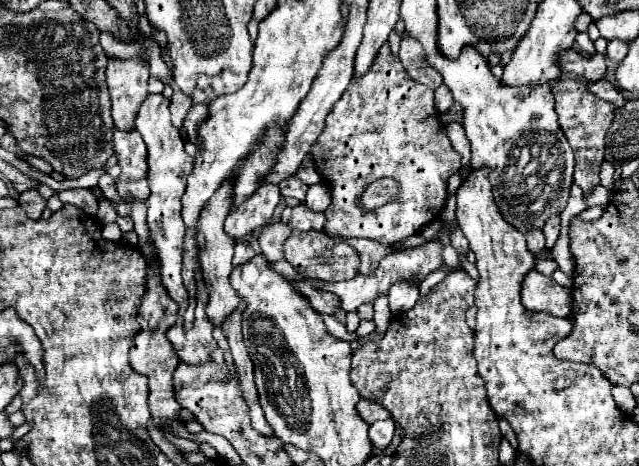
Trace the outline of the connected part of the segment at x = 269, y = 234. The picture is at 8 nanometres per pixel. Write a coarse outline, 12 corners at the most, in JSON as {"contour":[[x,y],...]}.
{"contour":[[283,222],[261,230],[259,246],[269,262],[283,258],[281,246],[291,234]]}

